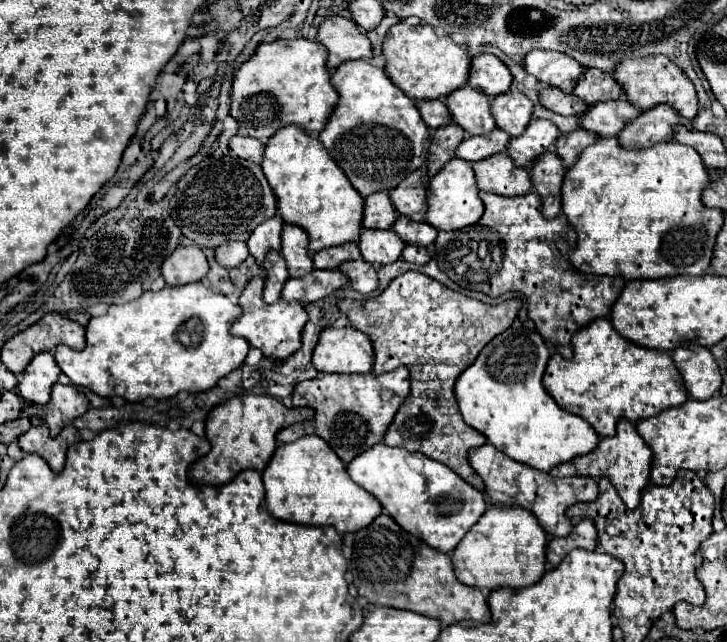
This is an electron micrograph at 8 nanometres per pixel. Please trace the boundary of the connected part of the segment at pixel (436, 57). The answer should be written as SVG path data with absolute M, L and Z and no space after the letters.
M396 23L388 33L382 43L382 55L386 59L386 75L396 83L404 95L410 99L442 99L450 95L450 91L456 91L468 81L468 67L470 67L470 57L464 47L456 45L450 37L438 37L430 25L406 25L406 23Z

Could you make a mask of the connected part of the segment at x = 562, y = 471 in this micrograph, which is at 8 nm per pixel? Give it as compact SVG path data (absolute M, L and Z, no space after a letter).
M620 419L616 425L616 435L610 439L600 439L598 447L594 451L590 451L588 455L580 455L572 461L560 463L558 467L554 467L550 471L550 475L554 477L574 477L574 475L582 475L582 477L608 477L612 481L612 485L616 487L620 499L624 501L624 505L628 509L638 507L640 503L640 493L642 489L648 485L650 481L650 467L652 467L652 451L650 447L646 447L644 439L638 435L638 431L634 429L634 425L628 419Z

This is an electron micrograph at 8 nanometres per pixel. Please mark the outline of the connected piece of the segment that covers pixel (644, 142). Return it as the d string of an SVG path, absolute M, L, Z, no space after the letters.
M656 105L648 111L642 111L638 119L630 121L618 135L618 143L624 149L642 149L652 147L660 141L670 141L674 135L674 127L680 125L680 115L666 105Z

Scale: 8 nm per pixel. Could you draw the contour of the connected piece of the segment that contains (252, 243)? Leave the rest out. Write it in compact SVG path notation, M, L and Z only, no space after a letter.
M276 215L274 219L268 219L266 223L260 223L254 231L252 231L252 235L250 235L250 239L246 241L246 245L248 245L248 251L250 251L250 255L256 259L256 263L260 265L262 263L262 259L266 257L266 253L268 251L280 251L280 231L282 231L282 225L284 225L284 221L280 219L280 215Z

